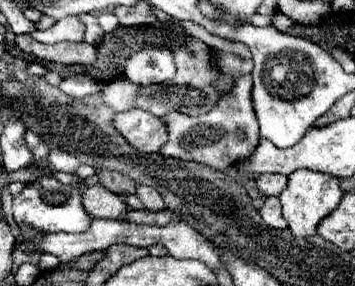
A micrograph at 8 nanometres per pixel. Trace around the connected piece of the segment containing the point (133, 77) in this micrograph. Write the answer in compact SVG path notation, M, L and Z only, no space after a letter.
M145 48L145 50L135 52L125 64L125 76L135 84L169 82L175 76L171 50Z

